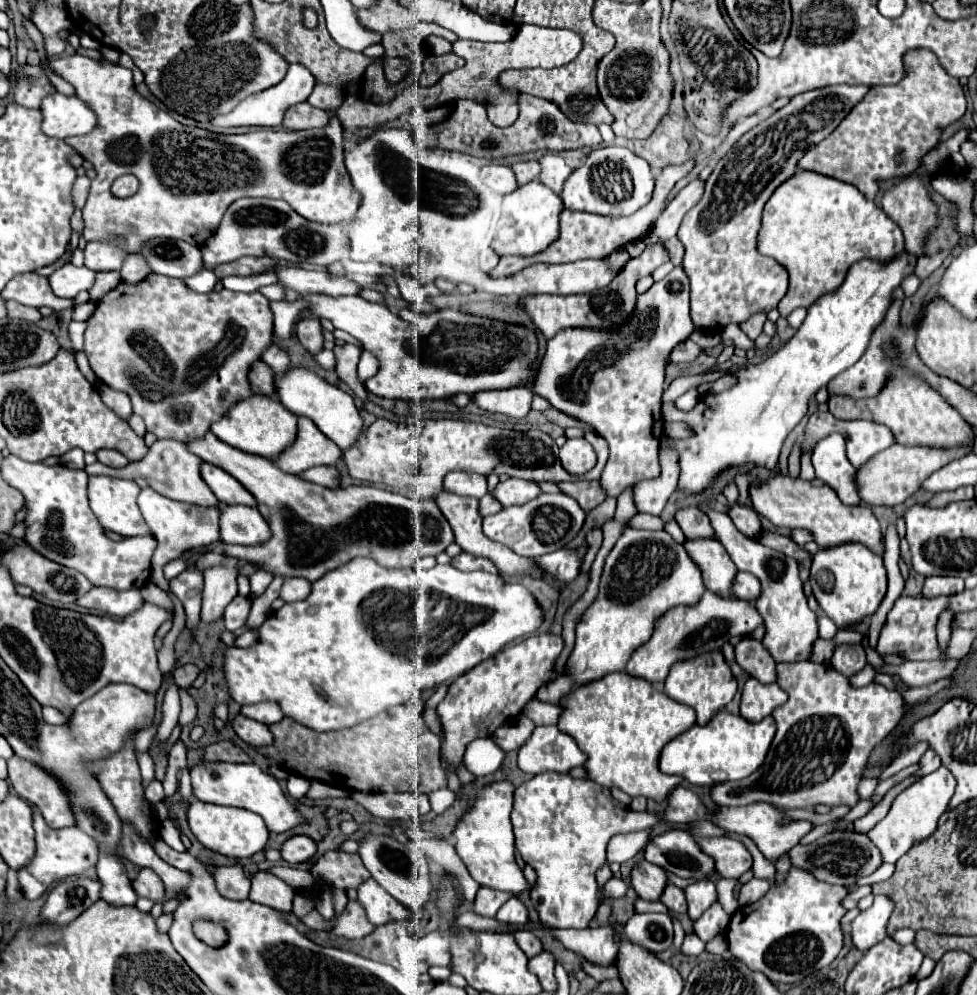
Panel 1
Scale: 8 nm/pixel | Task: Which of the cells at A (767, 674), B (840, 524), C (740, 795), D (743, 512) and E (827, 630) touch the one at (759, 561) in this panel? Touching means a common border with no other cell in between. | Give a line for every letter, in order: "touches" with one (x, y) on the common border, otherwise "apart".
A: touches (768, 651)
B: apart
C: touches (792, 661)
D: touches (738, 528)
E: touches (817, 624)

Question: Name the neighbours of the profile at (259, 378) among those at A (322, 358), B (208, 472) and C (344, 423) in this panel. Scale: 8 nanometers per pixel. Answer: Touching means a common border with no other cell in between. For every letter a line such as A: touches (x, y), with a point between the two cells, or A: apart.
A: apart
B: apart
C: touches (274, 386)

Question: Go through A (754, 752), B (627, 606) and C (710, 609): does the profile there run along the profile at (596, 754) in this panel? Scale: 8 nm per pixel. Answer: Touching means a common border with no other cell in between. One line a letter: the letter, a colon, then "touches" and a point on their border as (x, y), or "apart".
A: touches (661, 752)
B: touches (598, 678)
C: touches (638, 676)

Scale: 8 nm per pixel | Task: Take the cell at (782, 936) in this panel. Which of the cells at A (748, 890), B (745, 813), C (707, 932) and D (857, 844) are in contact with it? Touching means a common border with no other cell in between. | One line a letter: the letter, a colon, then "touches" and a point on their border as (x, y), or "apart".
A: touches (761, 896)
B: touches (752, 842)
C: touches (728, 925)
D: touches (820, 879)

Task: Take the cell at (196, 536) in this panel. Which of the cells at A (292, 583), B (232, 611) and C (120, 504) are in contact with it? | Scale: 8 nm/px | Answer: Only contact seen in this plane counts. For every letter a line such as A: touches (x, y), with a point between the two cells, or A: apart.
A: apart
B: apart
C: touches (141, 512)

